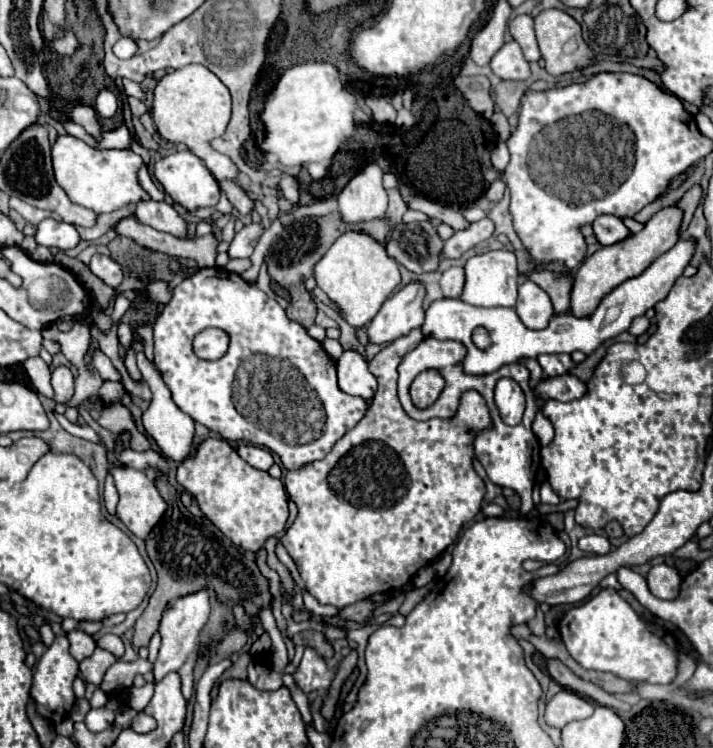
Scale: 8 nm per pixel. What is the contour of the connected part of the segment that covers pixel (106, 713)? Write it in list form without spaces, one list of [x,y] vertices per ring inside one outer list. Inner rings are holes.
[[[97,708],[97,710],[89,710],[89,714],[85,716],[85,726],[91,732],[103,732],[105,728],[109,728],[115,722],[115,712],[109,708]]]

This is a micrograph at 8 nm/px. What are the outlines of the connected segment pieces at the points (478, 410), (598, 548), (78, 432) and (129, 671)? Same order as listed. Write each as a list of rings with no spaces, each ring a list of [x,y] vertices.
[[[417,328],[409,336],[401,336],[385,346],[369,362],[369,370],[377,376],[379,388],[363,420],[351,428],[323,460],[287,472],[285,476],[287,494],[297,504],[299,516],[281,538],[281,544],[287,546],[289,556],[297,564],[307,592],[321,604],[345,608],[375,592],[389,592],[405,586],[419,568],[439,558],[457,538],[461,526],[473,520],[481,510],[485,484],[473,470],[473,432],[477,432],[477,428],[489,428],[485,400],[481,400],[477,392],[465,392],[457,420],[431,418],[427,422],[417,422],[405,414],[397,398],[397,364],[401,356],[411,352],[421,340],[423,336]]]
[[[587,534],[579,540],[579,548],[583,552],[595,552],[595,554],[607,554],[609,552],[609,540],[597,534]]]
[[[57,414],[57,418],[59,418],[61,426],[63,426],[63,428],[65,428],[65,430],[72,434],[73,436],[89,440],[93,443],[100,444],[100,440],[96,432],[90,426],[85,424],[80,426],[71,424],[71,422],[67,422],[67,420],[63,418],[63,416],[59,416],[59,414]]]
[[[117,660],[105,674],[103,682],[101,682],[101,690],[105,692],[117,692],[117,688],[129,688],[133,684],[133,678],[137,674],[147,674],[153,670],[153,664],[149,660],[135,660],[135,662],[123,662]]]

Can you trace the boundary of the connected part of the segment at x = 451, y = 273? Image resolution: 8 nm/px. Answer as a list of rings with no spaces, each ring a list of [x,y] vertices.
[[[455,266],[455,268],[449,268],[447,272],[441,274],[441,290],[443,290],[443,296],[445,298],[459,298],[461,292],[463,292],[463,286],[465,286],[465,272],[463,268]]]

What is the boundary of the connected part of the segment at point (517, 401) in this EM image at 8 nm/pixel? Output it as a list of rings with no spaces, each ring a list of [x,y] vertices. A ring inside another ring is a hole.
[[[505,378],[505,380],[497,382],[495,404],[497,404],[505,424],[515,426],[515,424],[521,422],[523,408],[525,408],[525,398],[523,398],[523,392],[521,392],[521,388],[515,380]]]

